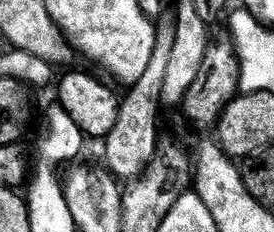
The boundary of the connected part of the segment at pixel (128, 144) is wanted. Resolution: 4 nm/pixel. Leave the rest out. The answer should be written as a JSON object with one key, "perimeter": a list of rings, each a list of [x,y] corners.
{"perimeter":[[[169,19],[156,23],[155,44],[152,56],[142,75],[130,85],[125,98],[120,101],[119,110],[112,130],[104,139],[106,169],[118,179],[128,180],[133,173],[133,158],[152,156],[159,138],[157,134],[157,114],[161,111],[159,94],[162,90],[162,80],[166,74],[166,64],[173,51],[176,30]]]}

